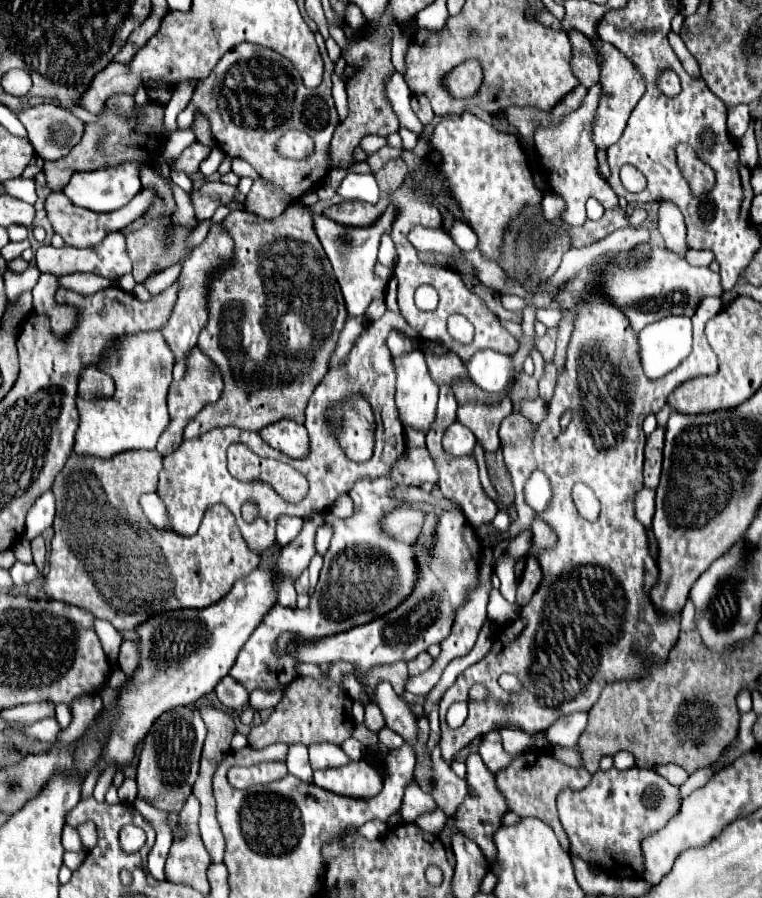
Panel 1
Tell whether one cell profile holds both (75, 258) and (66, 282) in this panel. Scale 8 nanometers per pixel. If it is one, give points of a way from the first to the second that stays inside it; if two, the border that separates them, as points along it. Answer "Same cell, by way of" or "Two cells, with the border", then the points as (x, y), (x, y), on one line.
Two cells, with the border (58, 278), (64, 275), (71, 275), (74, 273), (84, 272), (101, 275), (106, 279), (112, 280)

